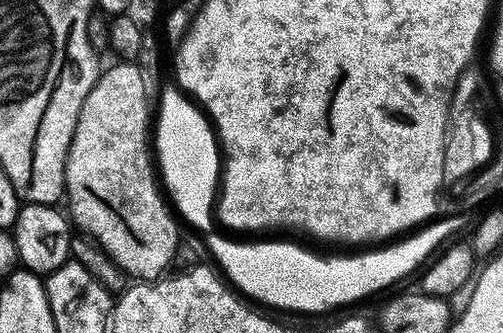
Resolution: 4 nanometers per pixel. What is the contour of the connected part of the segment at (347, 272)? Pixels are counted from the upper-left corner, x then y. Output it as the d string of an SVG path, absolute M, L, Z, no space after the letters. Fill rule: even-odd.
M452 215L444 221L435 220L427 227L409 235L405 242L370 253L330 253L322 257L294 243L284 241L264 241L262 243L240 243L226 239L222 235L209 234L208 247L221 269L228 275L227 280L239 291L272 306L288 311L320 313L378 293L410 274L446 237L460 232L472 219L466 215Z

